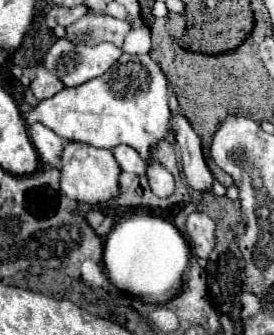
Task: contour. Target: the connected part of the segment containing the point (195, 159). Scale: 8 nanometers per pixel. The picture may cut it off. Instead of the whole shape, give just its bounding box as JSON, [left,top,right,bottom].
[171,115,215,191]

